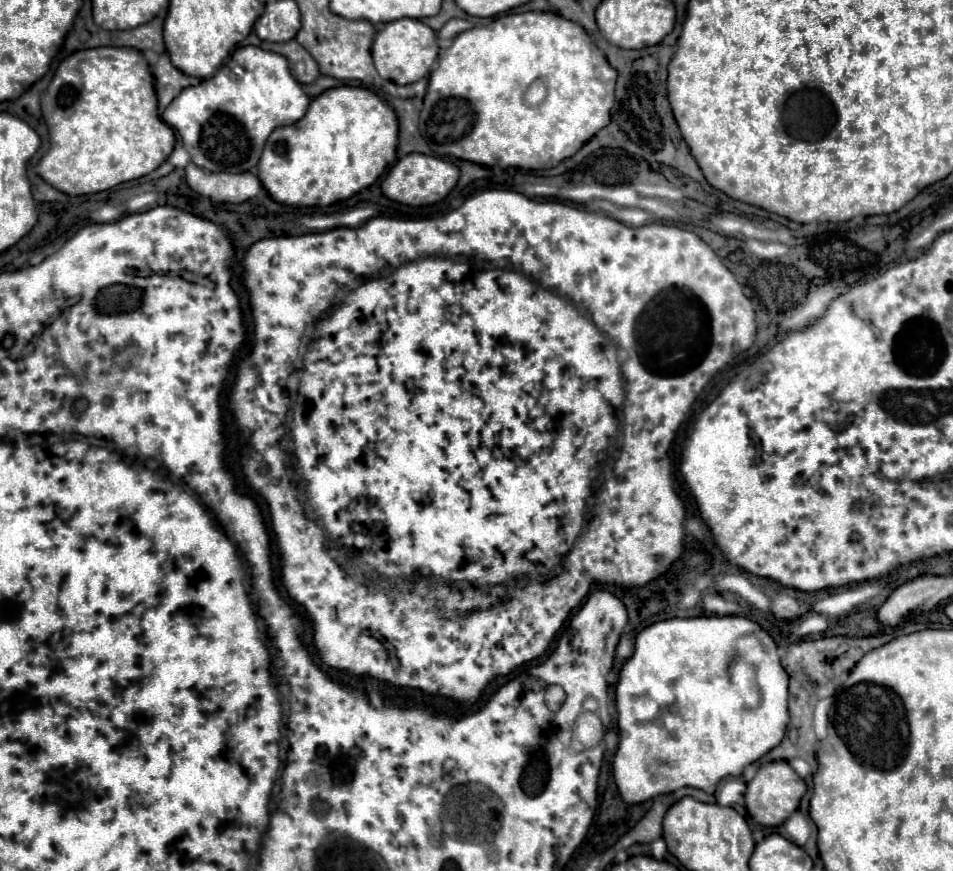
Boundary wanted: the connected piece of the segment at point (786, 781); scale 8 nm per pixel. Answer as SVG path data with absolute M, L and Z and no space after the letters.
M774 761L760 767L756 777L748 783L746 809L756 823L766 827L776 827L782 825L790 817L790 813L798 809L798 803L804 793L806 793L806 783L796 775L796 771L786 761Z

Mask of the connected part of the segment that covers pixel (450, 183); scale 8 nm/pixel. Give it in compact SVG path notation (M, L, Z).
M410 153L406 157L402 157L386 175L386 179L382 181L382 193L398 203L404 205L412 205L412 207L424 207L424 205L434 205L440 203L458 183L460 171L454 163L448 163L444 159L438 157L430 157L430 155L422 155L422 153Z

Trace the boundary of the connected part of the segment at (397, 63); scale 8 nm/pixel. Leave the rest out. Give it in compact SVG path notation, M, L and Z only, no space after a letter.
M398 19L392 23L386 23L386 27L376 35L372 45L372 59L376 65L376 71L398 85L408 85L420 81L424 75L428 75L432 63L438 57L438 37L436 33L424 25L418 19Z

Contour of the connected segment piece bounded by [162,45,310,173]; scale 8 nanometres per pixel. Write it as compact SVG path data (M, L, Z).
M238 47L210 79L186 87L162 113L162 119L178 131L192 161L208 171L254 171L268 135L278 125L290 125L304 117L310 105L302 85L292 77L288 59L260 47Z

